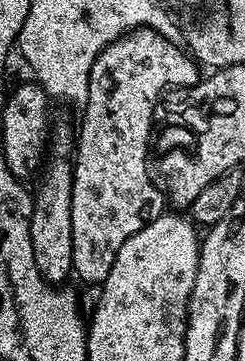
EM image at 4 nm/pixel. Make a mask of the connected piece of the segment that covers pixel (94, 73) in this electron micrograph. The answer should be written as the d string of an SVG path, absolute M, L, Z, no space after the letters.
M135 28L131 32L126 32L121 38L114 40L109 46L105 46L105 50L101 50L101 54L97 54L97 62L93 62L93 70L89 70L89 98L87 103L82 105L83 121L80 122L79 128L77 124L77 139L73 153L75 173L73 174L73 194L71 195L71 213L73 214L73 272L76 277L80 276L87 284L95 284L94 286L102 285L103 279L109 274L109 270L113 270L113 261L117 258L117 250L121 250L121 246L125 246L125 242L129 242L129 238L133 238L133 234L137 234L137 230L141 230L147 221L164 215L164 193L157 187L153 176L153 181L151 181L151 176L147 173L147 143L151 140L151 119L155 116L155 107L158 106L159 99L162 98L163 91L166 88L185 87L184 89L190 90L201 79L200 65L196 64L194 59L180 45L180 49L177 45L178 43L175 40L166 40L160 32L155 31L153 28Z

